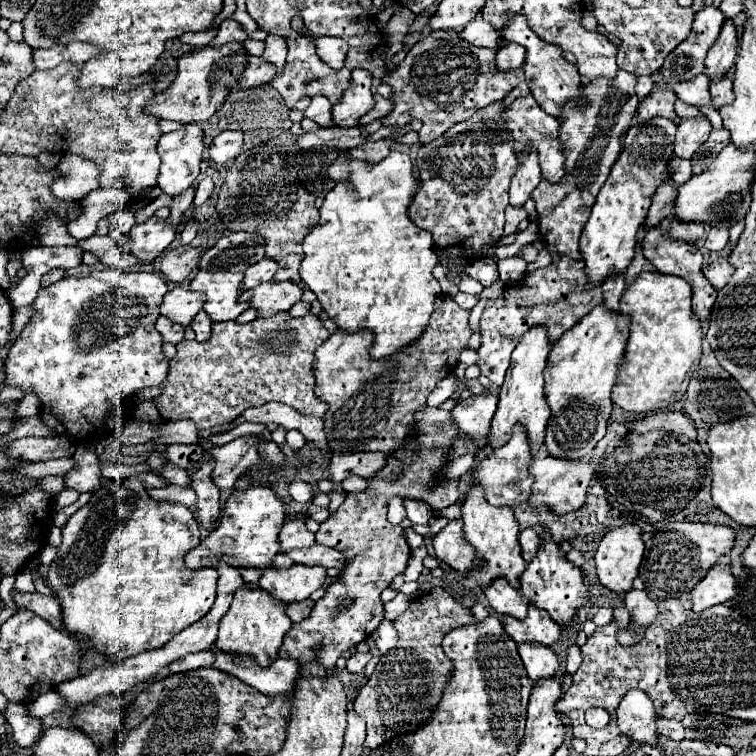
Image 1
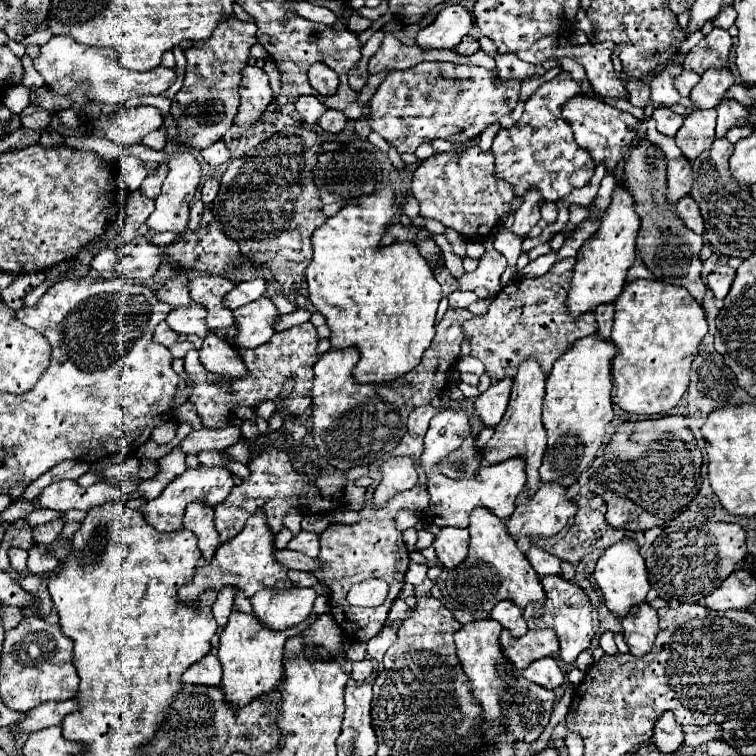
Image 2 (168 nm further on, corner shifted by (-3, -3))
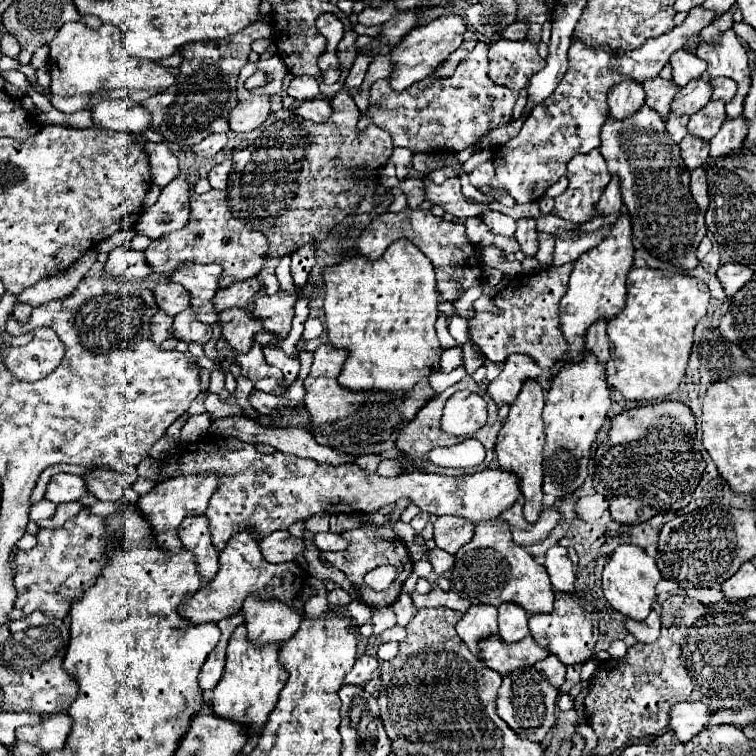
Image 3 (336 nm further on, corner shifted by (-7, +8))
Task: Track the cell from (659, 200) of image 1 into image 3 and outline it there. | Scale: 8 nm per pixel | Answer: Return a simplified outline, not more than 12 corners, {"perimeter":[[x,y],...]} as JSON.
{"perimeter":[[696,136],[680,142],[688,170],[704,166],[710,144]]}

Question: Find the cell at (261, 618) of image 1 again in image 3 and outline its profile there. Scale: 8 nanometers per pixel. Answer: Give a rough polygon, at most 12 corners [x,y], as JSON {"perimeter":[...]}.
{"perimeter":[[228,642],[214,712],[260,732],[288,680],[280,644]]}

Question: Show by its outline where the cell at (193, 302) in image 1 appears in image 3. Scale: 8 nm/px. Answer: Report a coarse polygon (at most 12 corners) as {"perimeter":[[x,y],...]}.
{"perimeter":[[192,306],[176,314],[172,336],[206,344],[212,326]]}

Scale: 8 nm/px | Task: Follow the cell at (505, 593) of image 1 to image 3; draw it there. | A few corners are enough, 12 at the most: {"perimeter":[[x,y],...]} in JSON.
{"perimeter":[[514,602],[498,606],[498,636],[508,644],[530,632],[528,612]]}

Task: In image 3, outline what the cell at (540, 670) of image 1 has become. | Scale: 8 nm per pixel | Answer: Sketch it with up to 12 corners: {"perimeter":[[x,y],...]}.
{"perimeter":[[554,654],[536,662],[554,688],[564,684],[566,666]]}

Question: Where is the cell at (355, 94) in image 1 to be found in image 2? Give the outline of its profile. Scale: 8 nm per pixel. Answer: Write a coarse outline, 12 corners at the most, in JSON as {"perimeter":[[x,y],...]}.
{"perimeter":[[328,109],[318,125],[328,133],[340,133],[346,127],[342,111]]}

